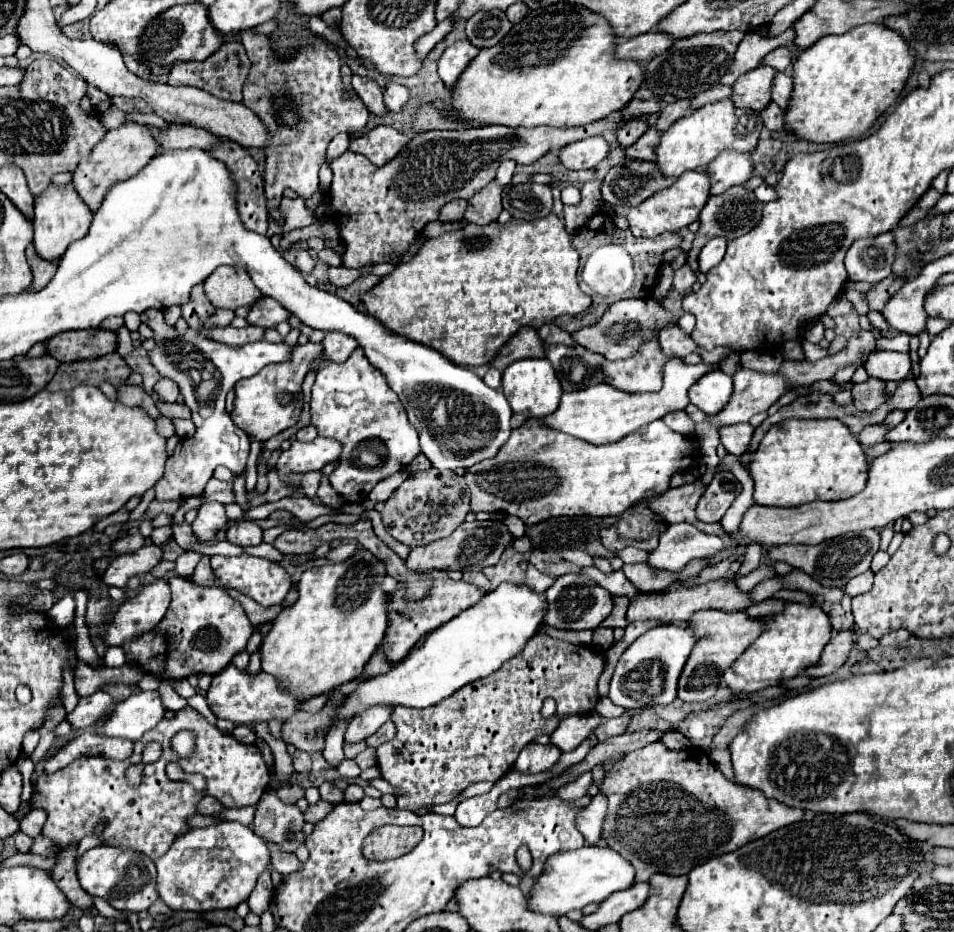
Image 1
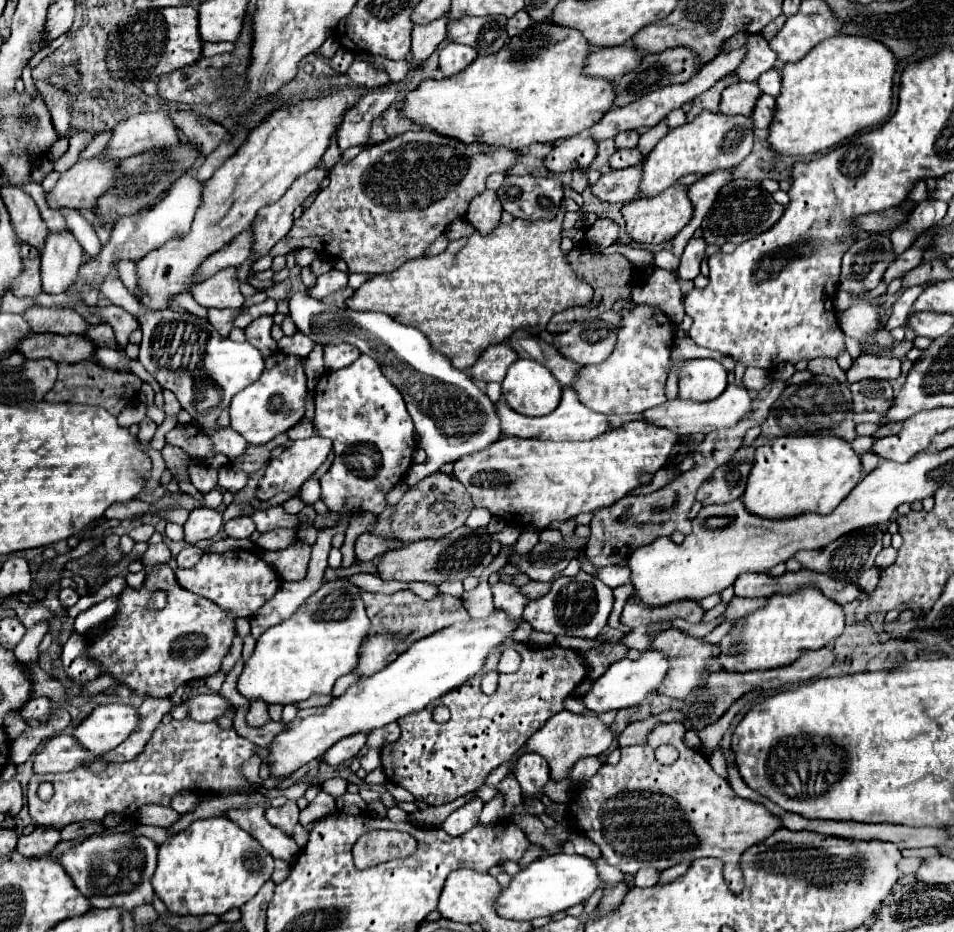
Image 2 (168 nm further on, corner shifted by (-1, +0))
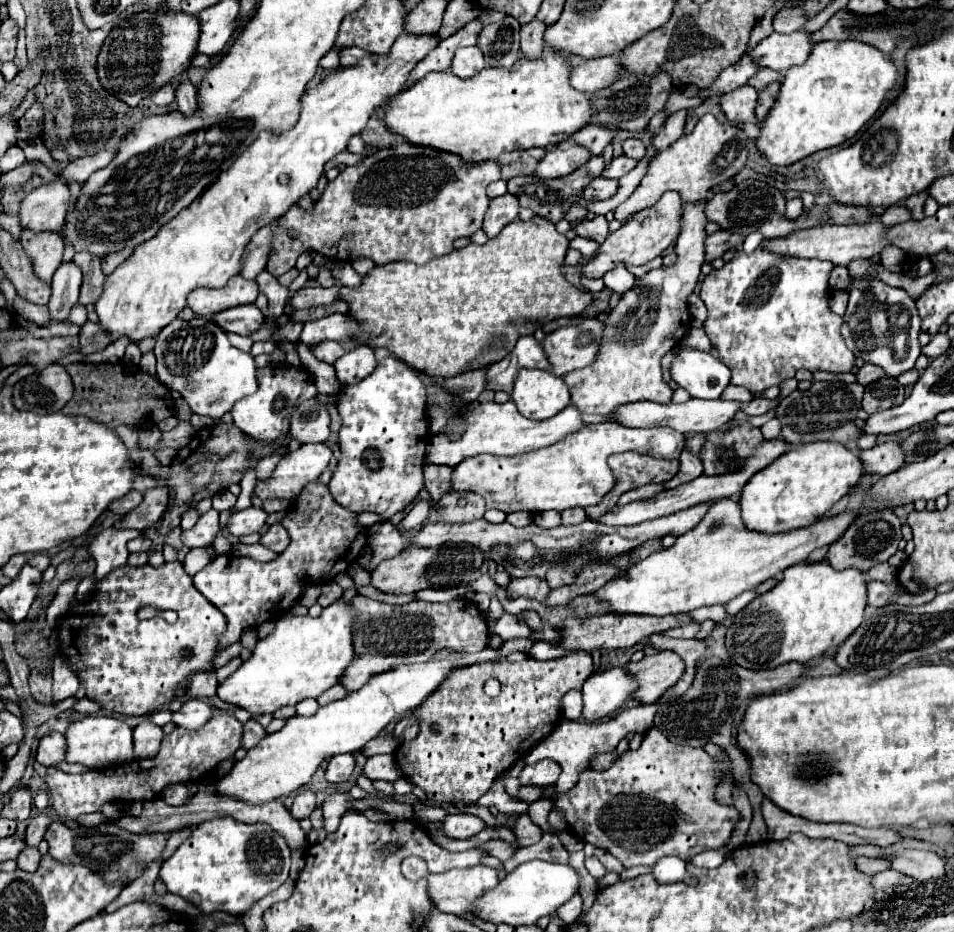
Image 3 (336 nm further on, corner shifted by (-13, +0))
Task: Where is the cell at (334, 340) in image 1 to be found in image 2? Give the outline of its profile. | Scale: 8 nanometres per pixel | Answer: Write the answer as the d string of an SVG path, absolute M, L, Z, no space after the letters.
M341 343L337 347L325 347L325 371L339 371L359 357L359 349L351 347L349 343Z

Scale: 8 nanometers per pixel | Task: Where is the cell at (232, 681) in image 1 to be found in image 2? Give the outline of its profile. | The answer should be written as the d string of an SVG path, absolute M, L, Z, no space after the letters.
M195 695L187 701L189 719L195 721L213 721L219 719L227 709L233 709L231 703L221 695Z

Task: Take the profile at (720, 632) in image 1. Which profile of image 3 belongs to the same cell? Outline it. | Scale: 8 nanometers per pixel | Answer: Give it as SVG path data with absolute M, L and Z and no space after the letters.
M659 651L643 657L639 663L627 663L627 671L639 679L635 699L653 703L683 677L685 661L675 651Z

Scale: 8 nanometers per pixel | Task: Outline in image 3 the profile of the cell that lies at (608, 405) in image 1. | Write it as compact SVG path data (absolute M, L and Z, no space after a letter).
M513 401L507 403L479 403L471 411L467 411L467 429L459 441L449 441L443 433L435 435L427 445L426 459L433 459L435 465L449 465L455 467L459 461L481 455L481 453L491 453L491 455L521 455L539 447L549 447L551 443L557 443L559 439L565 439L567 435L577 433L579 429L585 427L583 413L575 407L569 405L565 411L557 413L551 419L545 421L533 421L525 419Z

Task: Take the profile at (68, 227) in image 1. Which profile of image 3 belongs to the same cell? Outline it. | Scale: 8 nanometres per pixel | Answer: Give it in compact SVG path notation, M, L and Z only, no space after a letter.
M67 261L61 263L59 269L53 275L53 295L47 303L51 315L55 321L65 321L69 315L69 309L77 303L79 299L79 289L83 281L83 271L77 263Z

